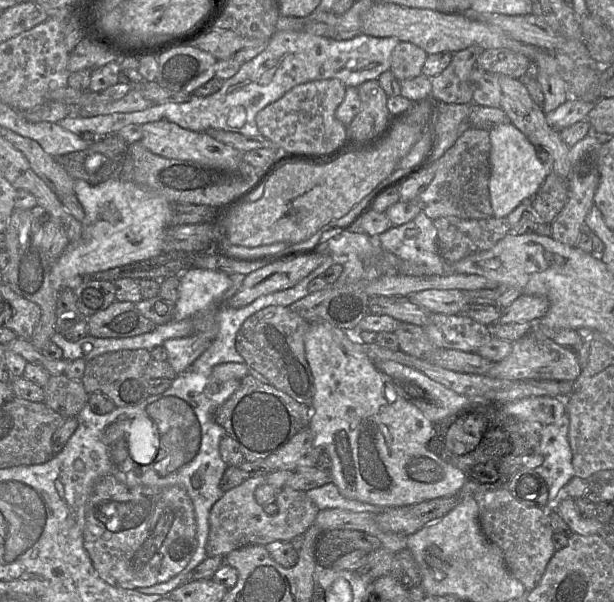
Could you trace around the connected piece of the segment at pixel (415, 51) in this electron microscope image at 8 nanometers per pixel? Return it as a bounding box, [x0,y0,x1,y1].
[390,41,428,80]

